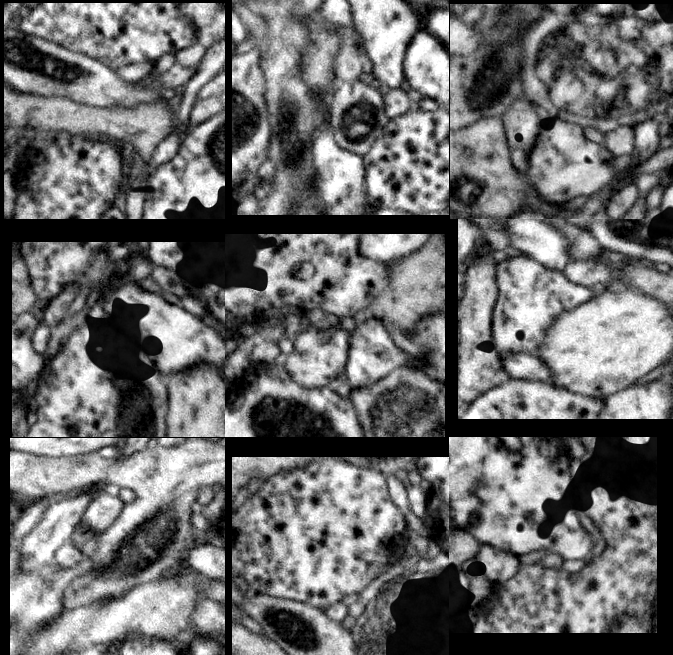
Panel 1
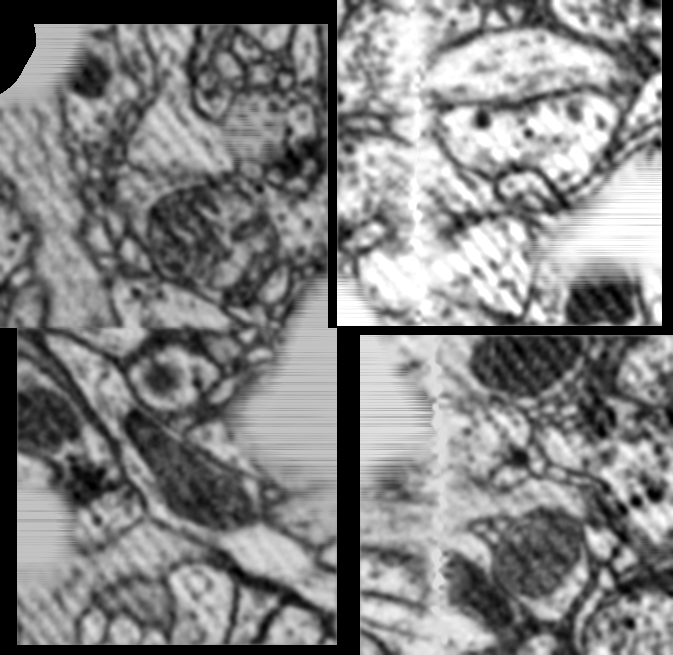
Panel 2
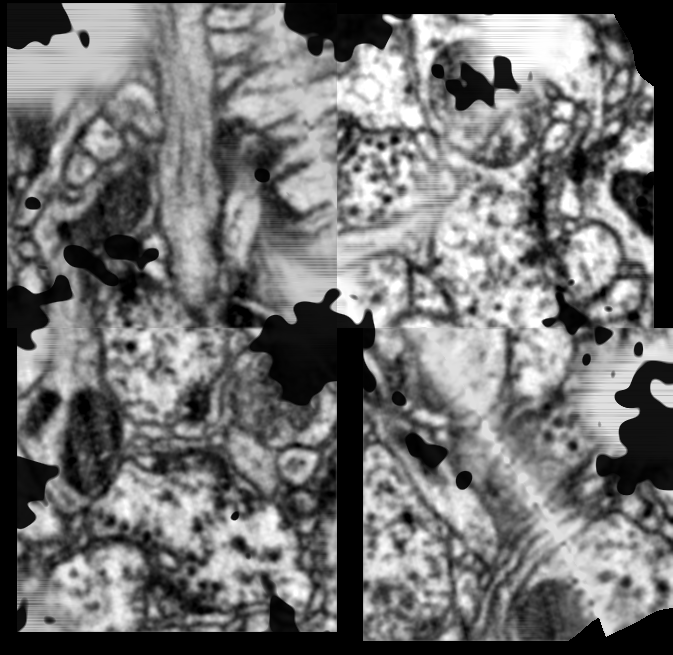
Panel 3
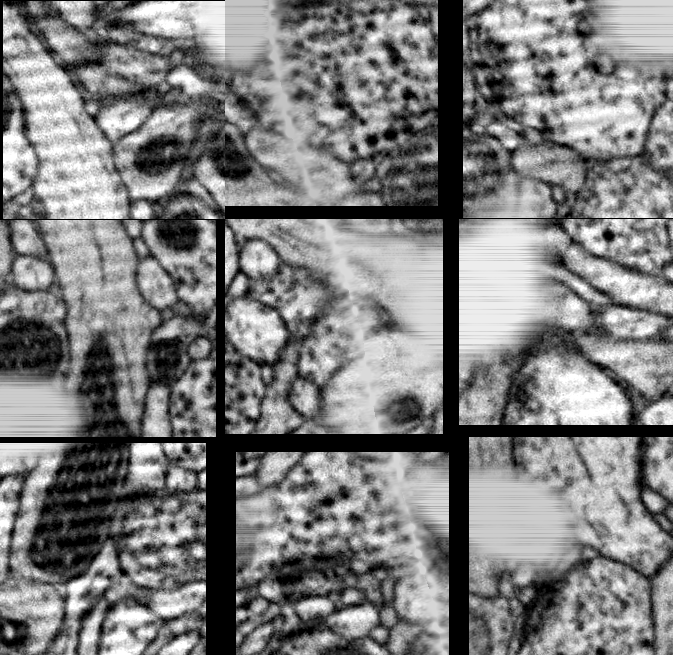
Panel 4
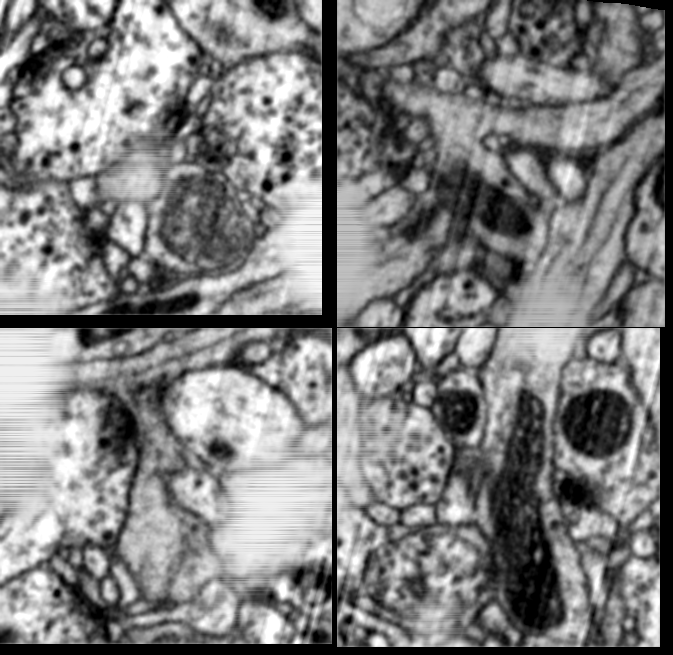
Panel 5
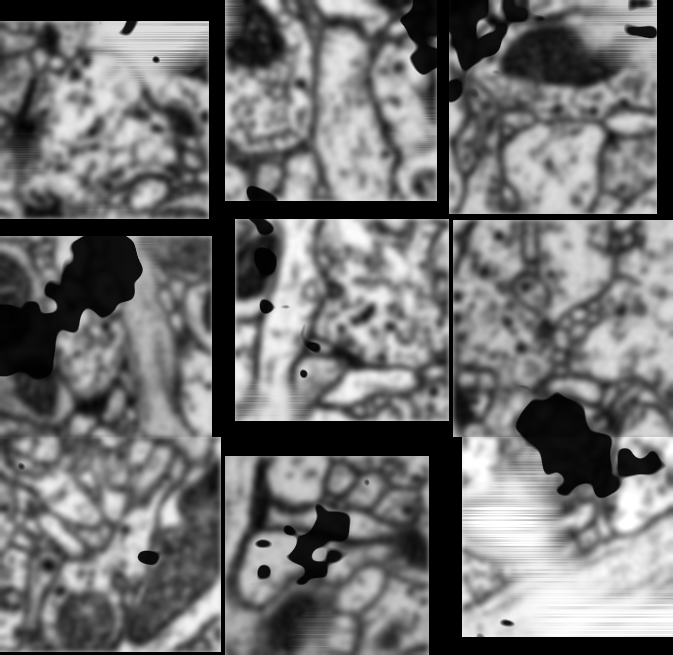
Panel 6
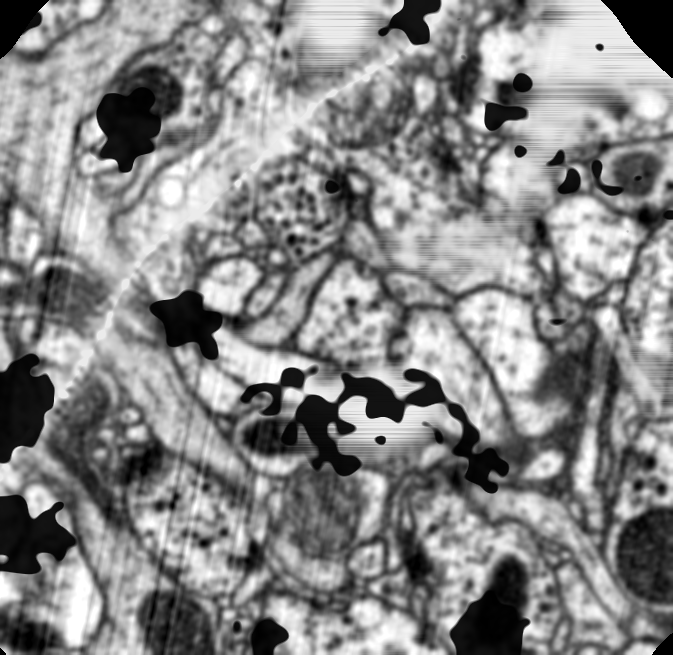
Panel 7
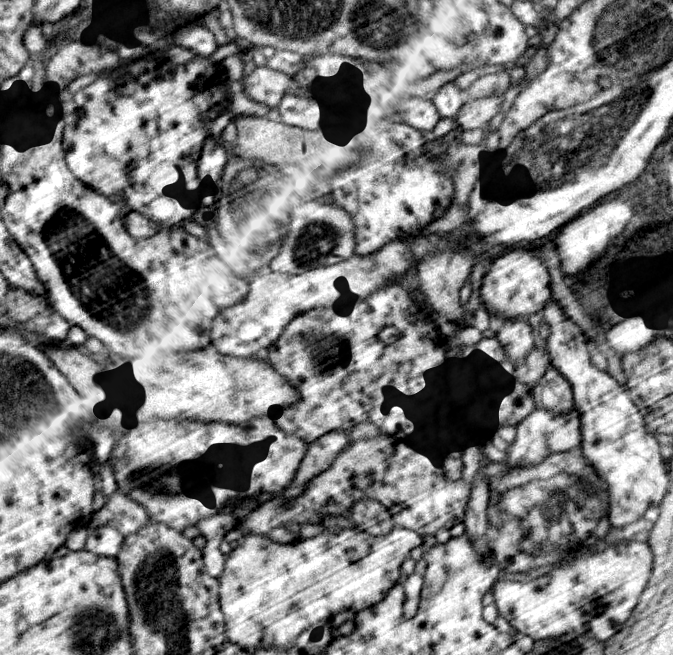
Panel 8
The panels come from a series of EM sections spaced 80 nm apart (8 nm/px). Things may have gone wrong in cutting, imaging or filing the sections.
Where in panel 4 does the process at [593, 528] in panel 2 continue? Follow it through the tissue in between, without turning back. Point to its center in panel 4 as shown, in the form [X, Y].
[538, 208]

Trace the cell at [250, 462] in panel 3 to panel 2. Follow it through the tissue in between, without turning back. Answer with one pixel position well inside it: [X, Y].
[408, 527]

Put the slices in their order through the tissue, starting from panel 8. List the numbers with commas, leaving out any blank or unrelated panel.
8, 6, 2, 7, 3, 1, 5, 4

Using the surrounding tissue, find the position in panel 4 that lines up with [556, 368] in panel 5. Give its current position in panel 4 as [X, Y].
[75, 306]

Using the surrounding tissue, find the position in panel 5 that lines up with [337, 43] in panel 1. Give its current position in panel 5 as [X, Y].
[486, 340]

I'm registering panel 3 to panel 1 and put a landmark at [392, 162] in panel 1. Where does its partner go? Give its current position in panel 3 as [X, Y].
[378, 155]

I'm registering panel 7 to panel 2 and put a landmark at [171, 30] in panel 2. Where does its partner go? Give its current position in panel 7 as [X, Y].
[181, 186]

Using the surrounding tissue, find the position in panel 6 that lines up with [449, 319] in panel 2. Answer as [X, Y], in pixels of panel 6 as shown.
[611, 190]

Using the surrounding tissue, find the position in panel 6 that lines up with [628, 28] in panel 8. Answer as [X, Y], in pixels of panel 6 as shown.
[78, 622]

